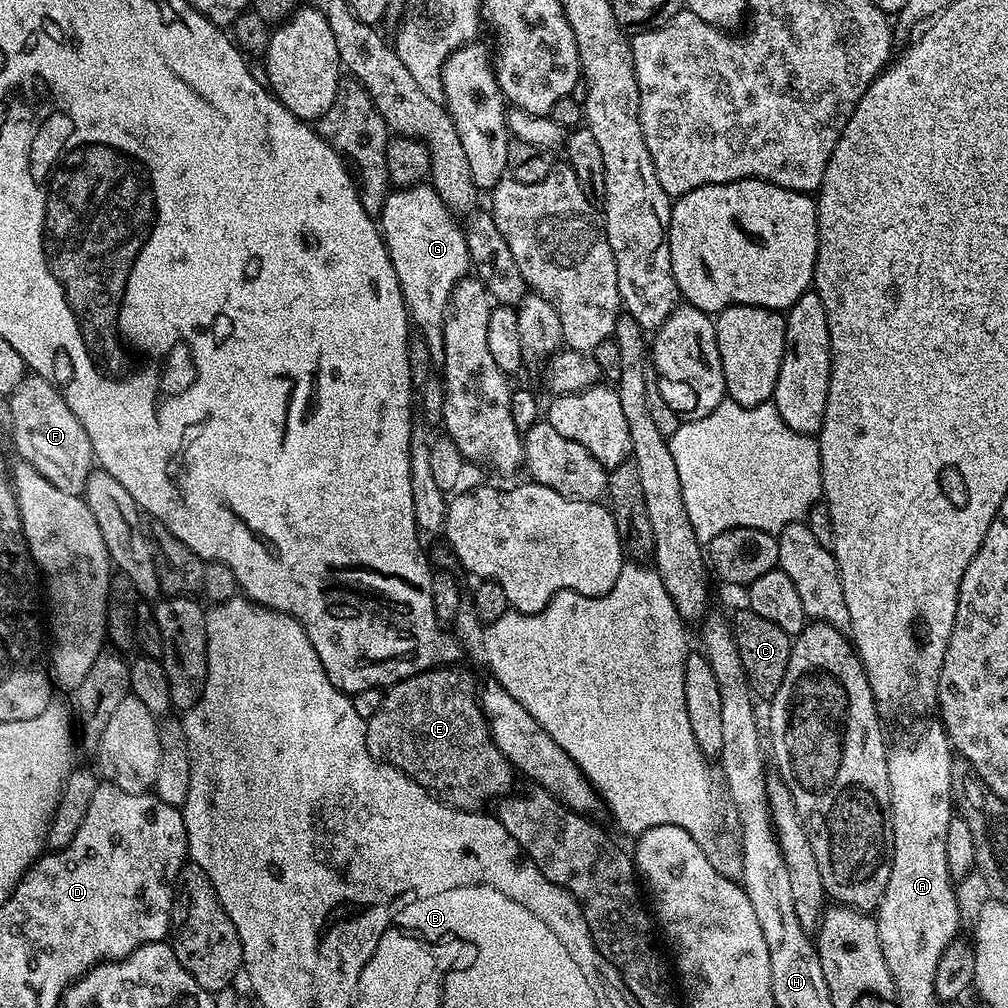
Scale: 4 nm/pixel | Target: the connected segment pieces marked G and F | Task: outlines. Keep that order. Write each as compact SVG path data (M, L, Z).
M428 182L389 191L378 217L380 234L384 237L390 262L394 262L394 274L398 274L404 305L411 321L422 332L429 361L438 366L443 365L445 358L444 319L452 291L470 272L464 229L456 220Z
M26 374L22 382L7 397L8 412L12 415L12 440L20 451L19 456L46 478L54 482L58 490L75 496L83 493L87 478L94 469L94 457L90 446L90 434L74 418L74 410L66 406L66 398L46 378Z

